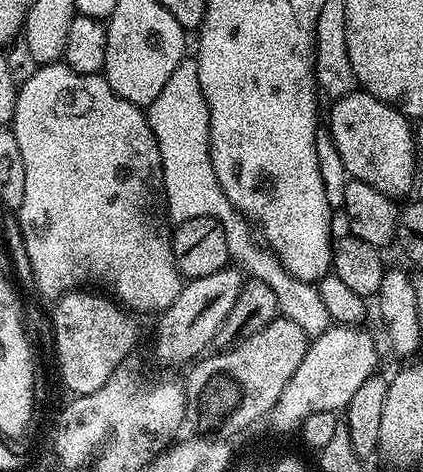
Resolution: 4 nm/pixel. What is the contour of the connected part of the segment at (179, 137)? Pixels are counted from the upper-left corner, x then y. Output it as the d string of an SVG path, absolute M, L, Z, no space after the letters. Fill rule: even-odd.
M183 57L182 62L176 64L176 72L168 76L168 84L164 84L160 96L152 100L148 117L160 148L160 190L163 195L166 193L166 214L171 218L171 223L192 220L196 216L208 216L216 220L228 236L230 262L235 267L244 268L250 278L272 288L281 317L292 320L292 324L300 324L308 336L317 336L330 329L332 323L328 308L324 308L324 300L320 300L317 285L289 274L281 260L259 241L250 223L230 203L228 196L224 196L224 188L220 188L220 180L216 180L216 168L212 168L210 105L204 100L198 64L193 57Z

